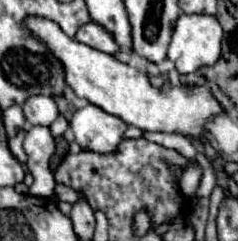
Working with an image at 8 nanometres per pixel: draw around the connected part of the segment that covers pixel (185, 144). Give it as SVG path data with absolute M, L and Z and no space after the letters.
M145 132L145 138L147 138L147 140L151 140L151 142L157 142L157 144L161 144L161 146L165 146L165 148L173 148L173 150L177 150L177 152L185 154L189 160L195 160L195 154L197 154L197 150L193 148L191 140L189 140L189 138L185 138L185 136L181 136L181 134Z

